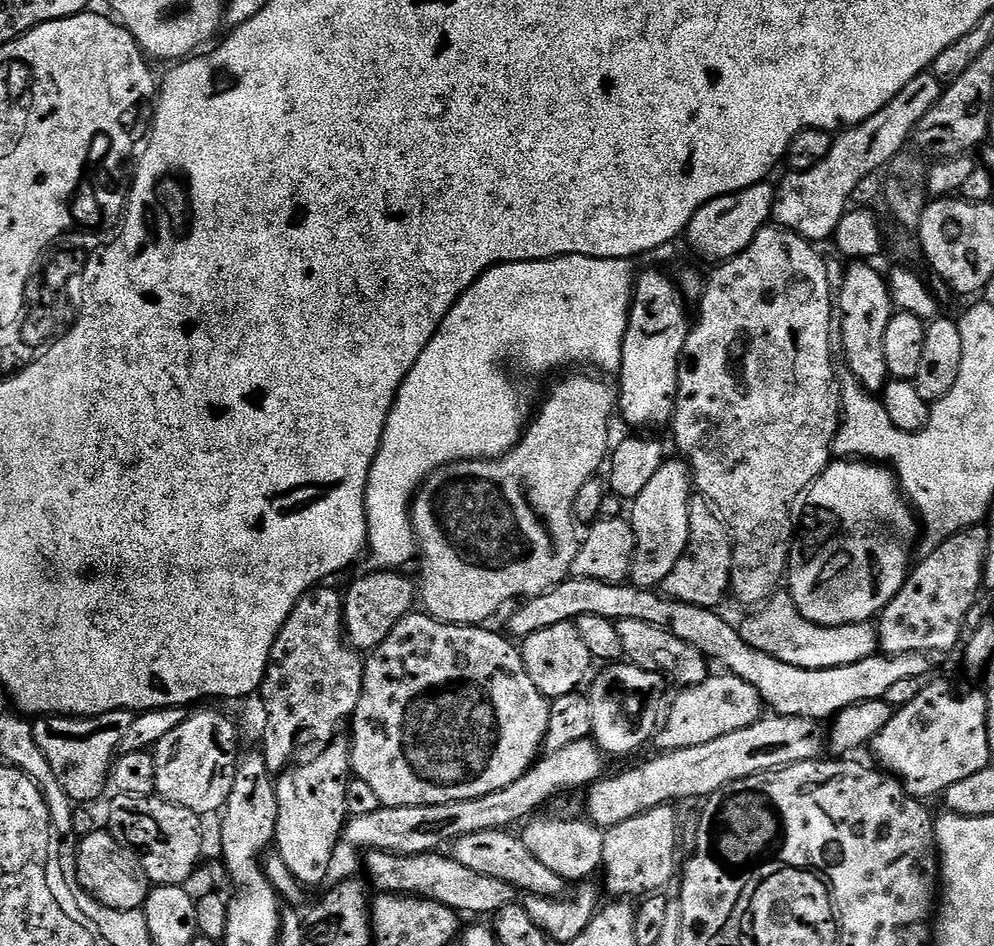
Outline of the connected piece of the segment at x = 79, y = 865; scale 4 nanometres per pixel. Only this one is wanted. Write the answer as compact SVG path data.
M97 830L83 837L76 848L76 880L80 883L80 892L97 900L110 910L143 909L150 891L150 881L142 862L138 862L129 848L122 846L107 830Z

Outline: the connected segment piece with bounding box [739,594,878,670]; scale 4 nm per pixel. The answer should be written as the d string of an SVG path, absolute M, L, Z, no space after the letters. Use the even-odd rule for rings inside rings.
M777 594L759 609L757 616L739 625L745 638L760 636L759 647L776 659L799 668L822 670L834 666L850 666L850 662L862 662L878 648L878 632L871 623L843 624L841 628L821 628L800 616L791 595Z

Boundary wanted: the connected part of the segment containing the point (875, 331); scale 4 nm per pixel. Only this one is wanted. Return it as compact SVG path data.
M852 262L847 266L848 273L838 284L838 344L844 347L844 360L850 375L865 392L880 394L890 379L882 338L886 338L886 326L890 326L890 318L894 315L892 289L889 281L871 268L871 263Z

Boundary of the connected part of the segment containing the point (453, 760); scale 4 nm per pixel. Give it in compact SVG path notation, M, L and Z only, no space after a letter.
M409 614L404 616L394 630L380 645L373 648L364 660L364 681L362 682L362 698L358 698L358 706L350 721L350 751L352 754L352 770L355 779L366 782L378 794L381 805L386 808L398 806L438 806L446 802L462 802L470 798L482 798L486 794L494 794L494 790L502 790L510 786L510 782L518 782L522 774L536 763L544 748L544 739L548 733L548 723L553 716L553 709L547 696L541 694L538 686L530 682L530 674L526 674L524 659L520 657L520 648L507 635L499 636L491 632L488 626L469 626L467 624L443 624L430 615Z

